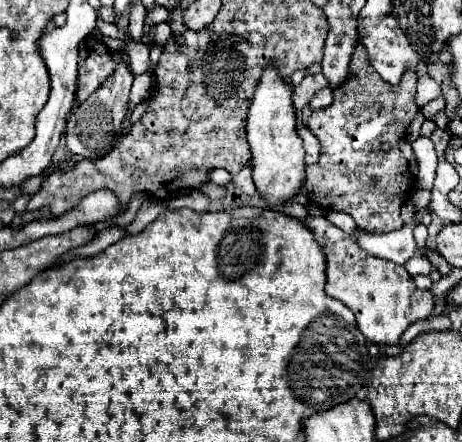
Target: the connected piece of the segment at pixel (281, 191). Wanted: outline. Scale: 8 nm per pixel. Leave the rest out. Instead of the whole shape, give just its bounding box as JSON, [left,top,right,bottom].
[247,64,305,208]

